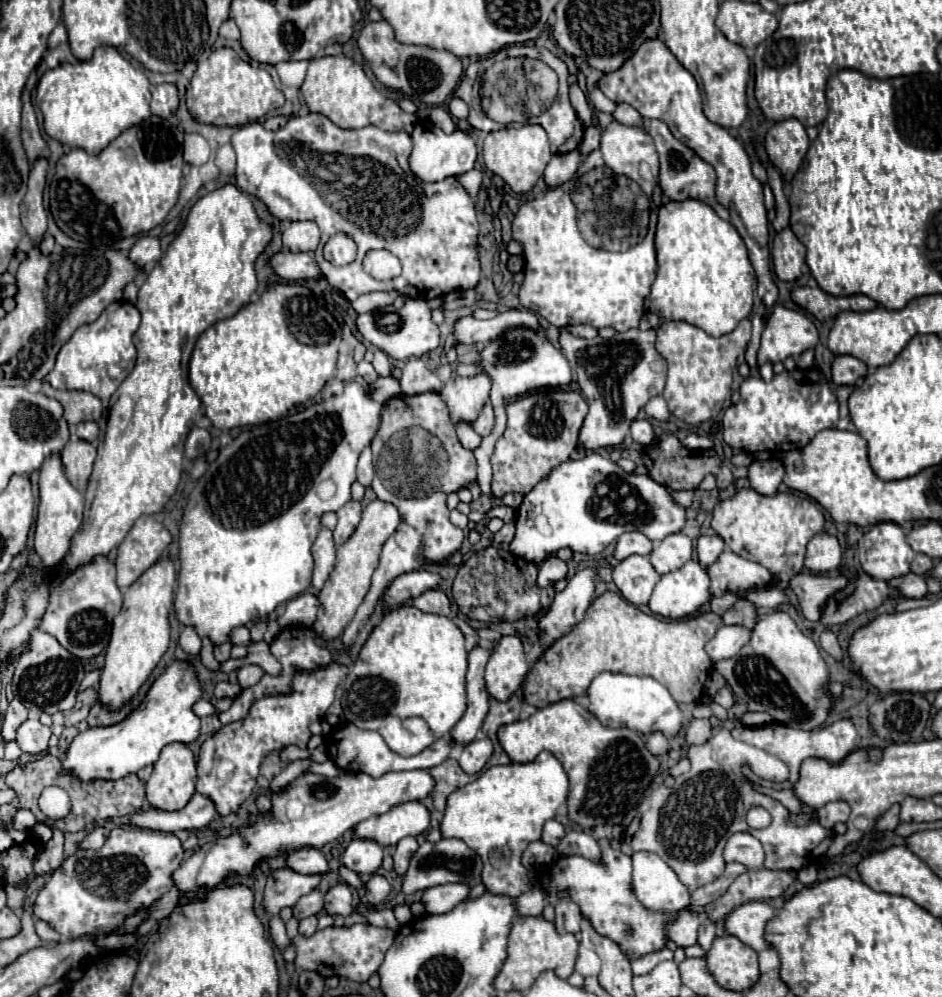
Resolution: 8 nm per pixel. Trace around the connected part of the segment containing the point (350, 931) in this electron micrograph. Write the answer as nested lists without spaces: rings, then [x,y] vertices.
[[[369,923],[353,925],[353,927],[327,927],[315,931],[311,937],[297,935],[291,939],[295,947],[295,967],[303,971],[317,971],[323,977],[339,975],[351,981],[367,981],[373,971],[381,965],[385,951],[391,947],[395,933],[391,929],[373,927]]]

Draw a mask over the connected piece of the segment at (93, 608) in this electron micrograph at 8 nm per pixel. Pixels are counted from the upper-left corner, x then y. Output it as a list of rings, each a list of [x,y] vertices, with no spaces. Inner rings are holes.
[[[97,557],[91,565],[67,575],[51,593],[51,603],[39,629],[53,635],[71,655],[89,661],[109,645],[113,617],[121,611],[123,595],[115,585],[115,565],[107,557]]]

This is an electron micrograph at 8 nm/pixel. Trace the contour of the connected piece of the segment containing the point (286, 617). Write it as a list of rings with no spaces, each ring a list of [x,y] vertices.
[[[303,593],[295,599],[291,599],[287,603],[285,613],[279,617],[279,627],[285,629],[289,625],[297,625],[297,627],[311,627],[315,617],[317,617],[317,609],[321,607],[319,599],[311,593]]]

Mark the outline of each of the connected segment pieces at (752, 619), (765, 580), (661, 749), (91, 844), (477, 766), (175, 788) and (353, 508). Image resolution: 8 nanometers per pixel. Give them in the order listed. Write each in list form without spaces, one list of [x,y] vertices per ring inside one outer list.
[[[739,599],[739,601],[733,603],[733,607],[729,607],[723,613],[723,623],[729,623],[729,625],[737,623],[737,625],[753,629],[755,623],[757,623],[757,615],[759,615],[759,611],[757,611],[757,607],[751,601]]]
[[[723,551],[721,559],[709,567],[711,591],[715,597],[725,593],[745,595],[749,589],[767,587],[773,583],[773,575],[759,563],[743,559],[733,551]]]
[[[651,733],[649,739],[647,739],[647,749],[649,749],[653,755],[665,755],[665,753],[669,751],[667,737],[661,735],[661,733]]]
[[[97,827],[97,829],[91,831],[83,841],[79,841],[77,847],[79,847],[79,849],[101,849],[107,837],[109,837],[109,829]]]
[[[483,737],[479,741],[475,739],[473,743],[469,743],[463,749],[463,753],[459,757],[459,765],[461,765],[461,769],[465,773],[479,773],[485,767],[491,753],[493,753],[493,745],[491,745],[491,741],[487,737]]]
[[[169,743],[161,749],[161,755],[153,765],[153,773],[147,781],[147,801],[151,807],[157,807],[161,811],[177,811],[185,807],[185,803],[195,793],[195,781],[197,781],[195,753],[185,743]]]
[[[351,499],[349,503],[345,503],[337,511],[337,517],[339,517],[339,521],[337,521],[337,527],[333,529],[333,541],[339,547],[353,535],[353,531],[359,525],[359,521],[361,521],[361,503]]]

